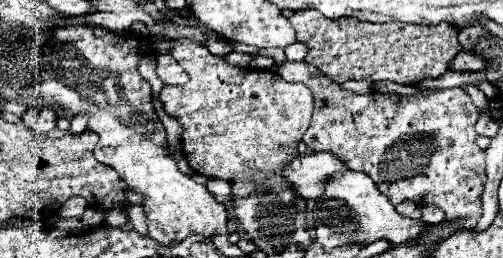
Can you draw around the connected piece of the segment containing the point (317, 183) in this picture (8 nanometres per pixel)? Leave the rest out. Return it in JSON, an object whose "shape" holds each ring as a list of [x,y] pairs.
{"shape":[[[309,152],[297,156],[285,170],[283,176],[291,182],[295,192],[305,200],[317,200],[327,188],[327,176],[331,172],[349,170],[343,160],[331,152]]]}

